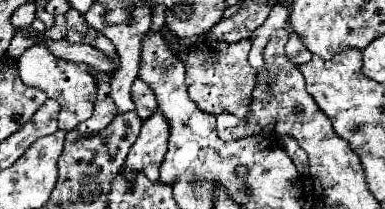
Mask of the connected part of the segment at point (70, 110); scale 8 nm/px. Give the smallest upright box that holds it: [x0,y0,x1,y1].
[18,43,96,131]

